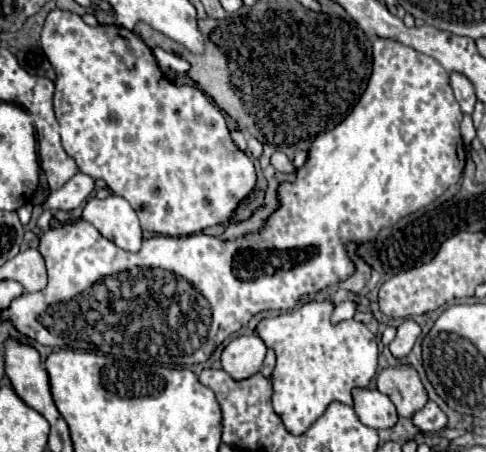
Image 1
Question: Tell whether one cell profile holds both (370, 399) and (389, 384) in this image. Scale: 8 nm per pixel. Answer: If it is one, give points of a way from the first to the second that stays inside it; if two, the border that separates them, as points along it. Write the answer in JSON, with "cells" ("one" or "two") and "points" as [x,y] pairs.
{"cells":"two","points":[[377,389],[390,397],[390,400],[392,400],[397,408],[399,416]]}

